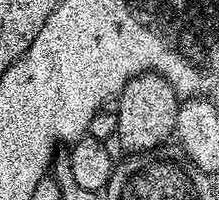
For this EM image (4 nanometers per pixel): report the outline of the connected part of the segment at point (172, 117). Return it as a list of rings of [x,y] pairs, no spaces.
[[[144,73],[136,76],[121,90],[115,102],[117,115],[116,145],[119,144],[129,154],[141,154],[164,146],[174,137],[177,128],[177,107],[179,95],[158,74]]]

